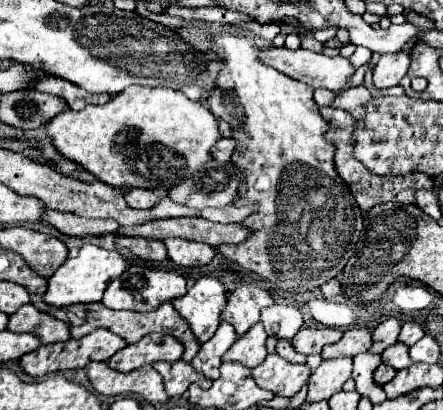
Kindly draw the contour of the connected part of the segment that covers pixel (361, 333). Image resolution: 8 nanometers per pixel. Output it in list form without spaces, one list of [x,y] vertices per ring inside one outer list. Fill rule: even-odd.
[[[354,328],[344,332],[342,340],[338,344],[332,344],[330,348],[322,350],[322,358],[340,358],[340,356],[348,356],[354,358],[362,352],[368,352],[372,346],[372,332],[366,328]]]

